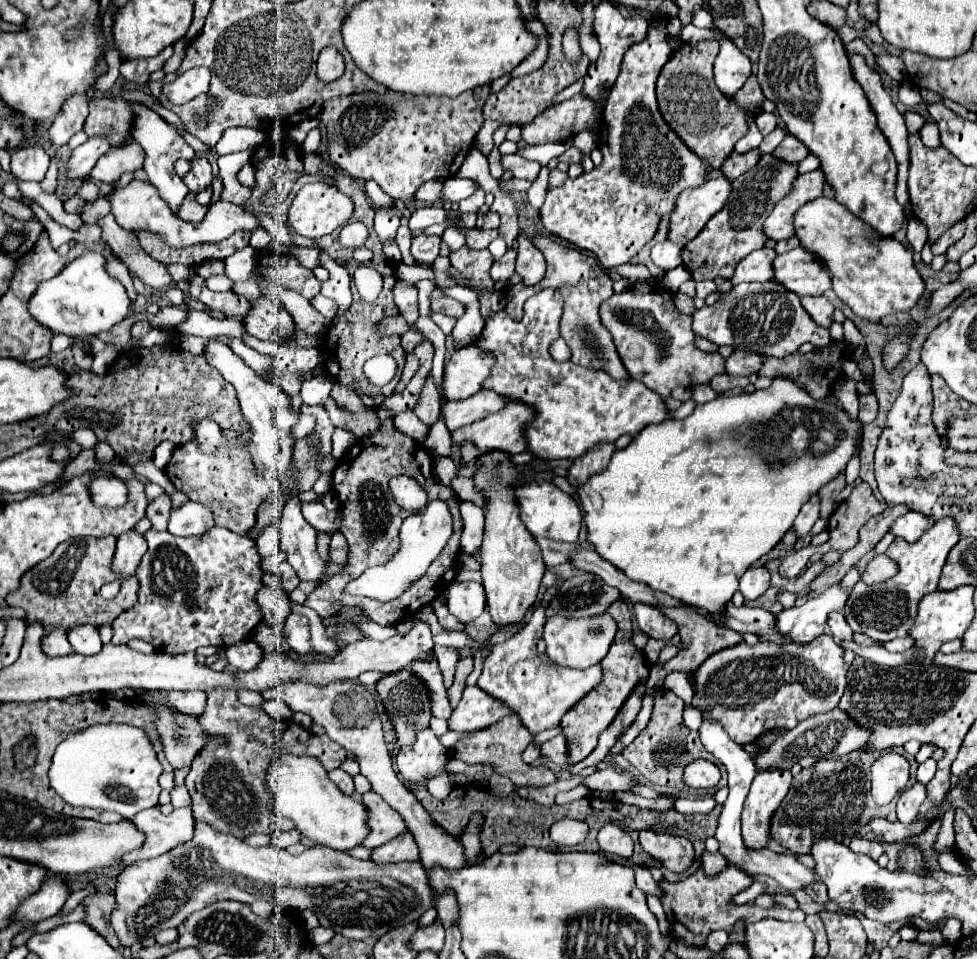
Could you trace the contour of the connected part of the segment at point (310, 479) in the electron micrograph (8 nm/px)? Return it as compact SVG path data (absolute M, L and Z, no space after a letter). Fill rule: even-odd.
M301 405L301 413L315 417L315 429L297 441L297 449L293 454L295 471L301 473L296 491L309 491L313 483L319 479L321 471L317 467L332 452L332 435L335 425L322 405Z

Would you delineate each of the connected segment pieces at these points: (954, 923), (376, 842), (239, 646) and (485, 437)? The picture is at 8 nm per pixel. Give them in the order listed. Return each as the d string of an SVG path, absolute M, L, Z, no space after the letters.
M947 919L945 927L943 927L943 935L947 939L947 943L955 943L961 935L961 923L959 919Z
M375 791L365 793L363 803L369 809L369 827L371 827L371 833L363 841L365 847L375 849L407 831L407 825L403 823L403 819L399 819L399 813L395 813L387 803L383 803L383 799L375 795Z
M243 641L243 643L235 643L235 645L227 647L227 661L233 667L237 667L239 671L255 669L257 663L261 661L261 657L263 657L263 651L253 641Z
M509 401L501 411L453 431L453 443L461 445L463 441L471 441L479 447L479 451L499 449L507 453L521 453L527 451L523 431L531 419L535 419L533 407Z

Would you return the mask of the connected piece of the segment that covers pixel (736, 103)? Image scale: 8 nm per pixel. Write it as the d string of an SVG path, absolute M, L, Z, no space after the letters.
M701 41L701 43L681 45L681 49L673 53L669 63L665 63L663 75L659 75L659 79L657 79L659 111L663 113L665 121L675 129L675 133L687 143L687 147L691 147L699 157L703 157L709 163L711 169L721 167L723 161L733 151L735 143L743 135L747 135L747 131L749 131L747 119L755 119L761 113L761 103L765 99L761 95L761 87L758 85L755 76L751 76L747 80L746 84L735 93L733 99L727 99L727 95L723 95L717 89L715 79L713 79L713 63L715 63L717 53L719 53L719 43L715 43L715 41Z

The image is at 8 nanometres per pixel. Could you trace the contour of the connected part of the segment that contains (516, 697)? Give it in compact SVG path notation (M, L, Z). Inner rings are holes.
M545 607L537 609L531 617L531 621L511 639L507 639L501 645L491 643L479 643L481 649L489 649L489 655L485 655L483 671L477 681L477 685L487 691L489 695L501 699L505 705L509 705L521 719L521 723L535 735L547 729L555 729L561 725L563 715L591 691L591 687L599 687L599 681L603 681L603 669L601 665L591 665L583 671L559 667L551 661L543 661L547 653L537 651L538 640L543 634L545 625Z

